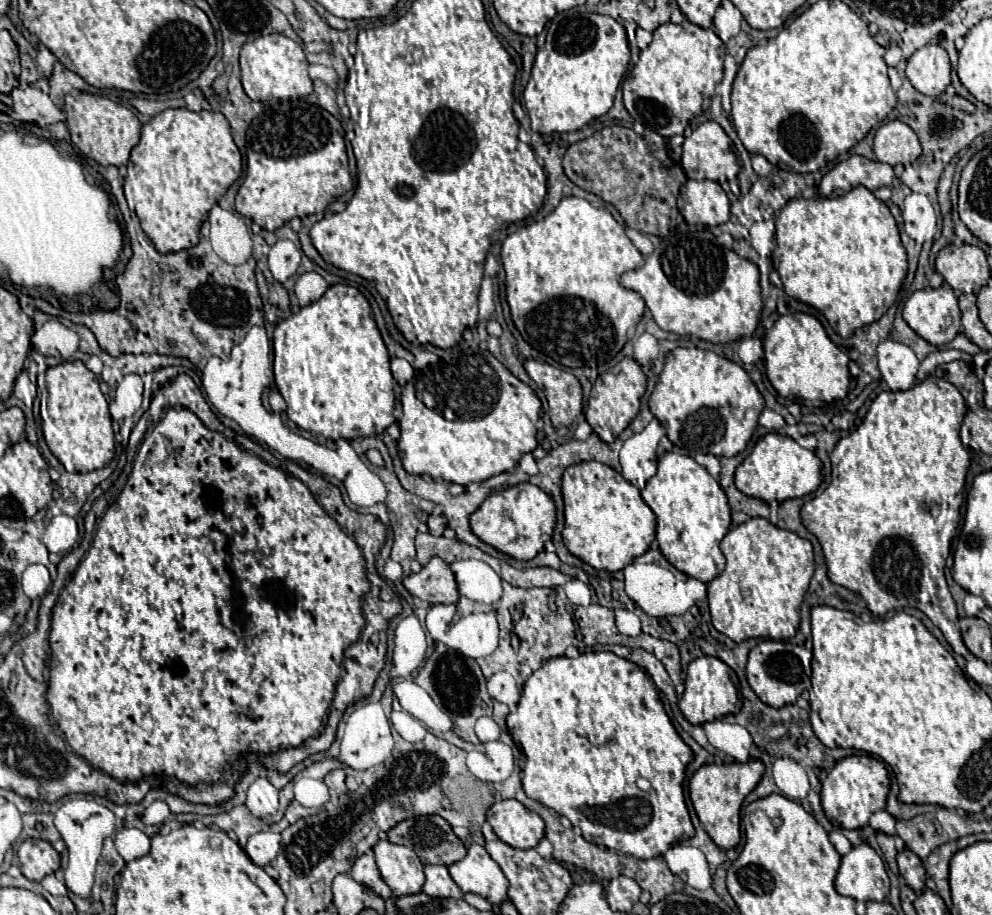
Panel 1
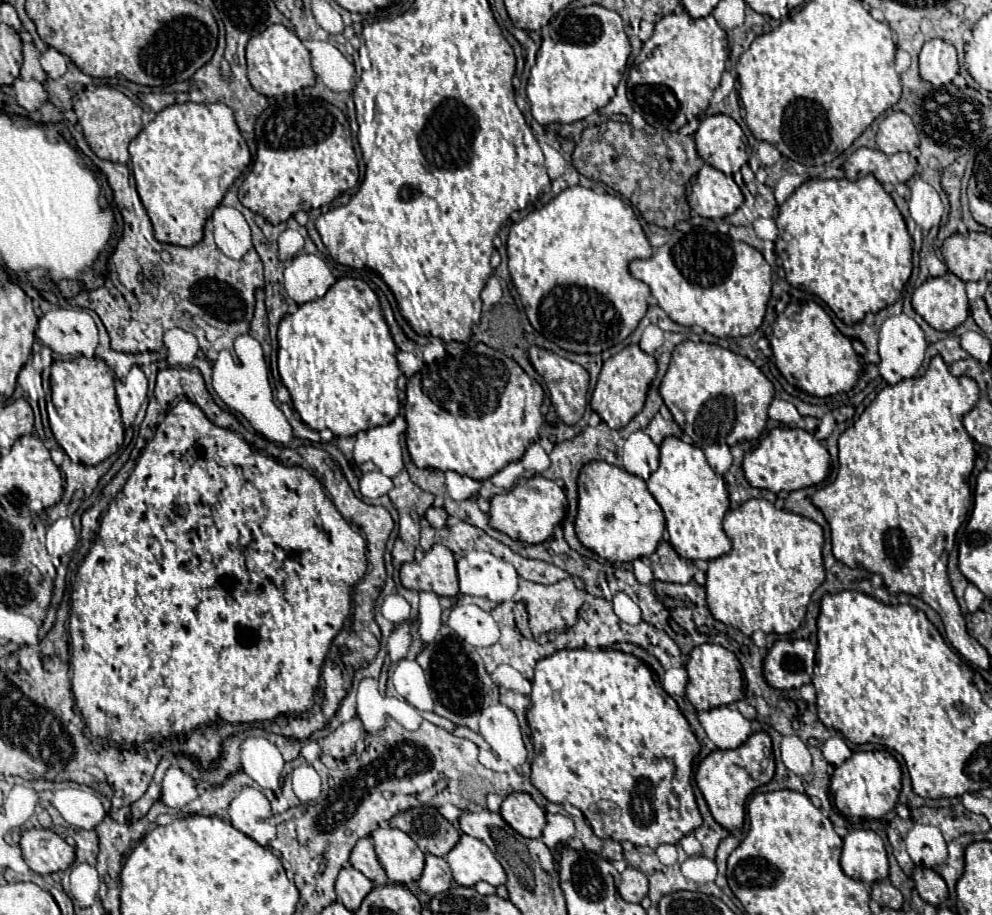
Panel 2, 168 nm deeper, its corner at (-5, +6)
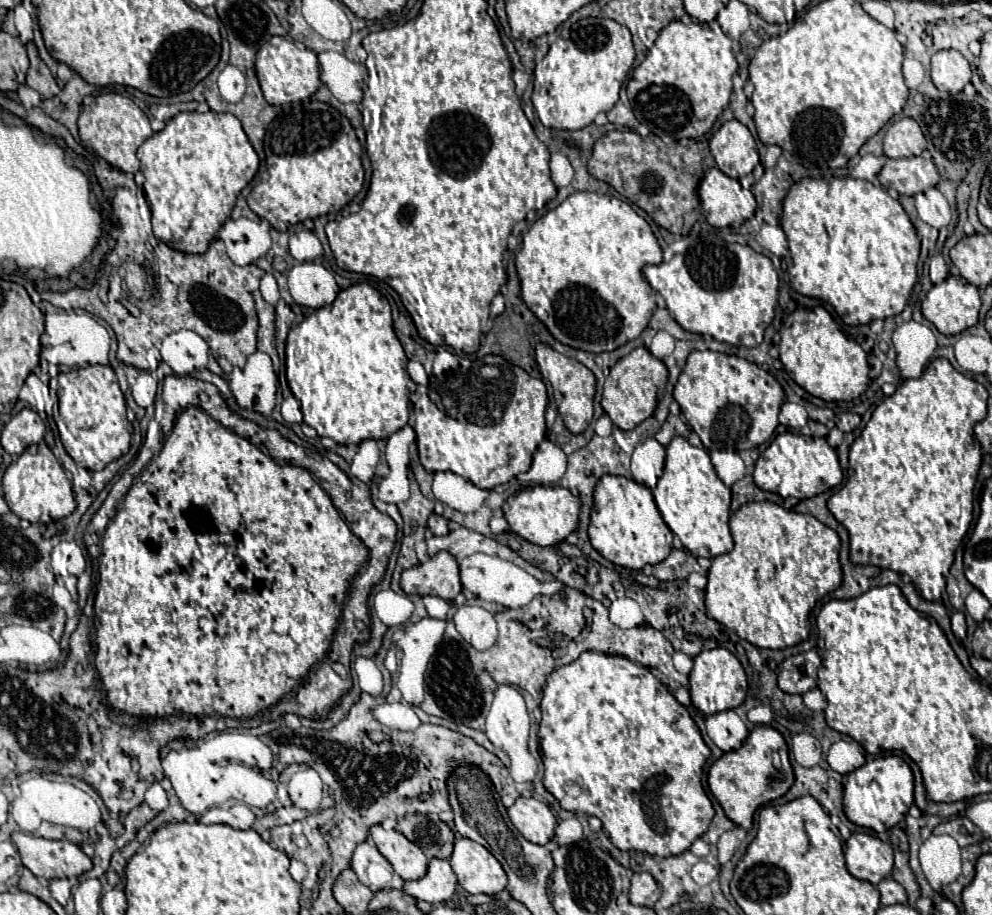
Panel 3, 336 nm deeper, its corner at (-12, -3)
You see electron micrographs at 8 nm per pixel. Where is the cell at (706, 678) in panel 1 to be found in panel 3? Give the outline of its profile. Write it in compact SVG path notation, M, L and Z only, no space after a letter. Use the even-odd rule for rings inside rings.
M716 647L710 651L702 651L694 657L694 667L690 671L690 697L692 703L706 715L714 715L718 711L726 709L736 709L738 705L744 703L746 691L748 691L748 681L746 673L740 665L740 661L724 647Z

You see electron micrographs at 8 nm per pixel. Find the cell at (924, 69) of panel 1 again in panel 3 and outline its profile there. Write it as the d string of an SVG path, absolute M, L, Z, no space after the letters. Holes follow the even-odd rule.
M946 49L932 57L932 81L940 91L960 93L970 81L972 71L960 51Z

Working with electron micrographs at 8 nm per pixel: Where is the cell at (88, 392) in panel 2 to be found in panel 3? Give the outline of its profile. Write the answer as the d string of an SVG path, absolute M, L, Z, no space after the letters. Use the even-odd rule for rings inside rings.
M90 365L60 373L58 379L50 379L49 392L56 402L52 415L60 439L76 463L86 469L100 471L114 459L128 453L132 425L126 419L126 401L110 365Z

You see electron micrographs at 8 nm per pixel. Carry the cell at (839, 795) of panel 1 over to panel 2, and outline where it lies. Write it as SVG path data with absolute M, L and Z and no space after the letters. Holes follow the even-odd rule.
M887 750L855 752L849 760L835 768L831 776L831 796L835 808L845 818L877 820L893 810L901 792L901 768L899 762Z

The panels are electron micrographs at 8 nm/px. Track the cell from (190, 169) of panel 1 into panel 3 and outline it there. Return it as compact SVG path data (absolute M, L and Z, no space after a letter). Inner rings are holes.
M182 112L172 117L160 133L154 133L138 147L140 171L146 177L143 188L152 211L154 235L168 247L184 253L204 253L216 239L218 229L230 217L238 193L254 179L258 155L250 145L240 121L230 113Z

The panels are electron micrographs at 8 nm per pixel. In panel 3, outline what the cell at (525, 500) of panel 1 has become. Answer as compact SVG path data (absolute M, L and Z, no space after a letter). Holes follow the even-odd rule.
M534 485L528 489L520 489L512 493L504 503L504 517L510 523L510 529L518 533L522 539L534 545L556 545L564 541L576 527L580 515L580 499L572 495L564 487L550 487L550 485Z

